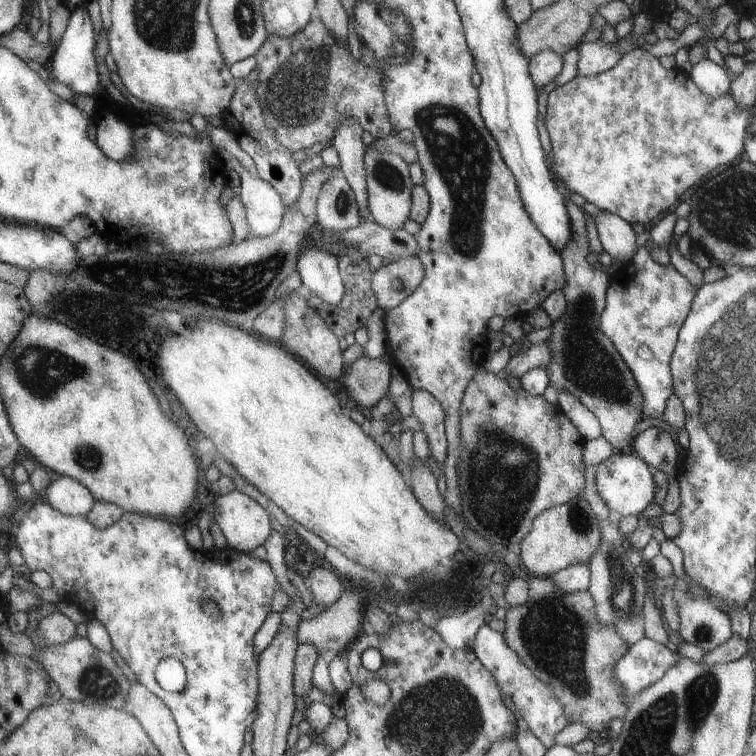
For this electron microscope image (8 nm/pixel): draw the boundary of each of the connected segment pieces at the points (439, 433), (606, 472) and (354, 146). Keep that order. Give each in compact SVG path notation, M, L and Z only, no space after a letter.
M413 390L411 394L413 410L412 415L416 416L422 424L423 431L426 433L426 436L429 441L429 448L431 450L430 457L434 457L441 465L444 464L446 458L449 454L449 442L446 442L446 435L448 434L445 431L445 409L441 404L441 401L433 395L433 393L423 390Z
M636 452L633 454L612 453L596 467L595 473L599 497L617 517L640 515L646 506L657 498L655 494L658 494L656 493L658 488L654 483L655 468L642 460Z
M346 119L337 134L333 145L339 152L340 173L352 185L356 193L357 205L360 209L363 222L370 219L367 193L367 174L364 155L367 147L362 143L364 129L356 119Z

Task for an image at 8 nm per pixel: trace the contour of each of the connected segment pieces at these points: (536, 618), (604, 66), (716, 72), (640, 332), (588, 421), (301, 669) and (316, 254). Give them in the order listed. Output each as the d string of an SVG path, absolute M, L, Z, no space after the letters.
M534 576L534 578L530 578L528 600L523 605L510 607L510 609L507 610L505 624L506 627L504 636L507 640L507 644L510 645L510 648L514 648L514 650L516 650L522 658L522 662L530 666L532 672L534 672L540 680L544 681L546 684L552 685L554 692L556 692L556 696L558 696L558 700L560 700L560 704L564 706L564 712L566 712L568 724L573 722L582 722L588 730L592 732L600 732L608 730L609 722L613 718L623 719L625 717L626 711L628 710L625 704L625 689L617 683L614 668L616 668L618 659L622 659L627 654L630 645L624 640L624 638L622 638L621 634L618 633L617 629L615 629L612 625L602 625L597 619L596 604L590 591L578 591L566 594L553 583L553 580L550 577Z
M601 40L595 42L580 42L578 48L579 60L576 64L577 75L594 76L612 68L620 60L621 53L618 44L608 46Z
M710 59L698 62L689 75L694 84L711 97L721 97L731 92L732 77Z
M665 214L650 230L651 238L637 250L636 256L611 277L605 296L605 309L599 321L602 332L614 343L630 367L643 397L642 419L663 416L668 399L673 393L673 375L669 364L676 350L680 330L692 310L694 298L700 290L672 263L660 265L652 260L648 245L667 247L673 236L676 214Z
M558 391L558 394L558 406L573 421L578 432L586 437L587 441L600 437L601 424L598 417L569 392Z
M300 643L296 658L294 658L294 686L298 698L306 698L313 684L313 668L318 660L319 652L313 644Z
M308 244L299 254L297 271L312 293L331 305L340 302L345 288L339 273L338 256Z

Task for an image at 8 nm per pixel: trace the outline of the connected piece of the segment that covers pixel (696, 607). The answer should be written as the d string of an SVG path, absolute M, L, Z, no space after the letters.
M674 590L681 620L679 633L705 653L713 651L733 635L730 617L709 600L688 598L687 593Z

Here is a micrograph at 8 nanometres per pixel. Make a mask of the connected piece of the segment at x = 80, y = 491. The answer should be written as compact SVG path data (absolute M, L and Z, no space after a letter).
M59 475L47 488L45 500L67 515L85 517L96 502L88 487L80 481Z

